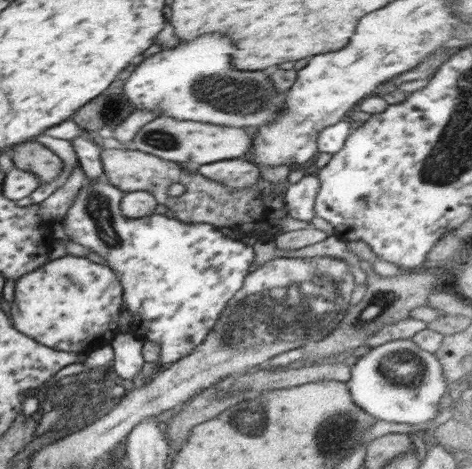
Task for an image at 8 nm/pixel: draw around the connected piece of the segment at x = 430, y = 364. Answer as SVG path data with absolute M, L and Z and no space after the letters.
M412 339L392 340L356 360L347 388L352 401L377 420L424 424L438 415L440 399L452 387L435 354L421 350Z

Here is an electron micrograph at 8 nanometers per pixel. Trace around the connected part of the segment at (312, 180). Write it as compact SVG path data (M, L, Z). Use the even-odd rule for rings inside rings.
M304 175L298 182L287 187L284 193L285 205L290 217L310 222L315 214L315 200L320 190L317 176Z

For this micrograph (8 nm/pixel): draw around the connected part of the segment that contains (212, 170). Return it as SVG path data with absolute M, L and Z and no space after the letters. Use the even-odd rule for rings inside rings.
M230 160L230 162L212 162L210 166L202 166L198 170L202 176L222 182L233 189L243 189L253 185L261 176L259 168L246 160Z

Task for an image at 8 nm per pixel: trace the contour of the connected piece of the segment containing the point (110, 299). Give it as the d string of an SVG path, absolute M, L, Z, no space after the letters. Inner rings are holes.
M66 255L40 266L38 270L24 274L16 282L14 300L10 306L10 318L14 328L48 348L78 355L92 353L102 346L111 345L119 333L120 310L122 310L123 288L117 274L108 266L79 257Z

